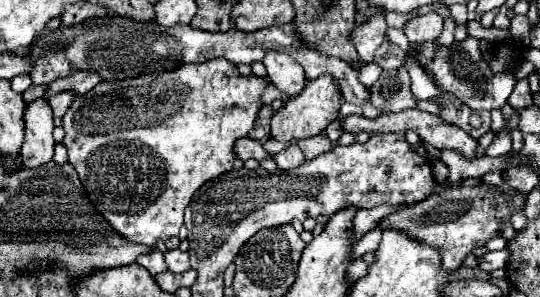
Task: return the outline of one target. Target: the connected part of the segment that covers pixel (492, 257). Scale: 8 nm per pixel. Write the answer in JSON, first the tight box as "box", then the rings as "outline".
{"box":[478,250,508,272],"outline":[[[508,250],[486,252],[484,256],[478,258],[478,268],[482,272],[492,272],[496,268],[506,268],[506,262],[508,262]]]}

